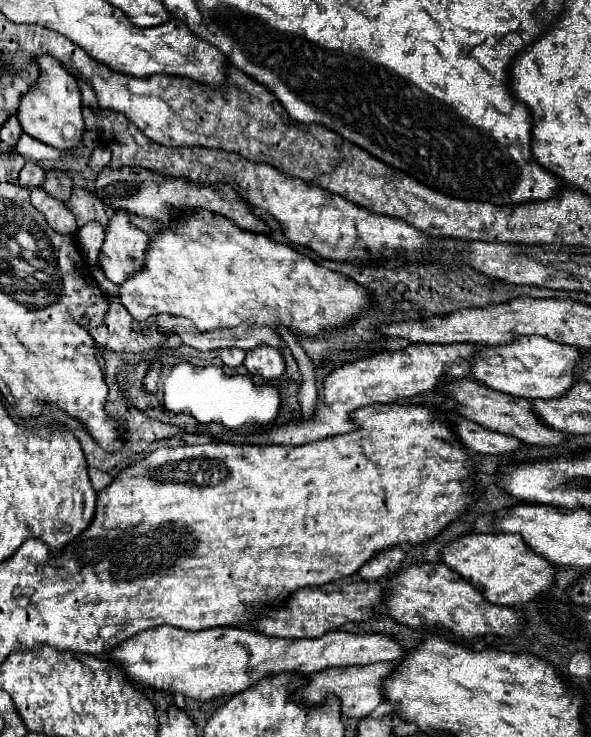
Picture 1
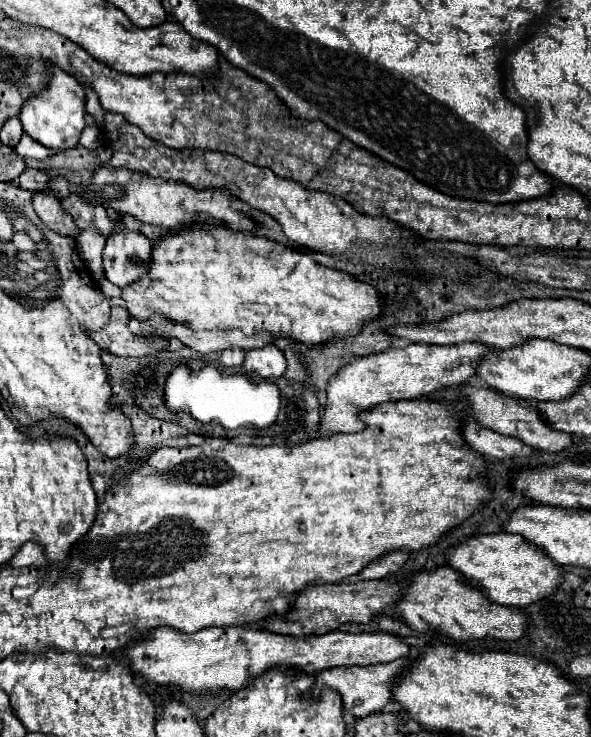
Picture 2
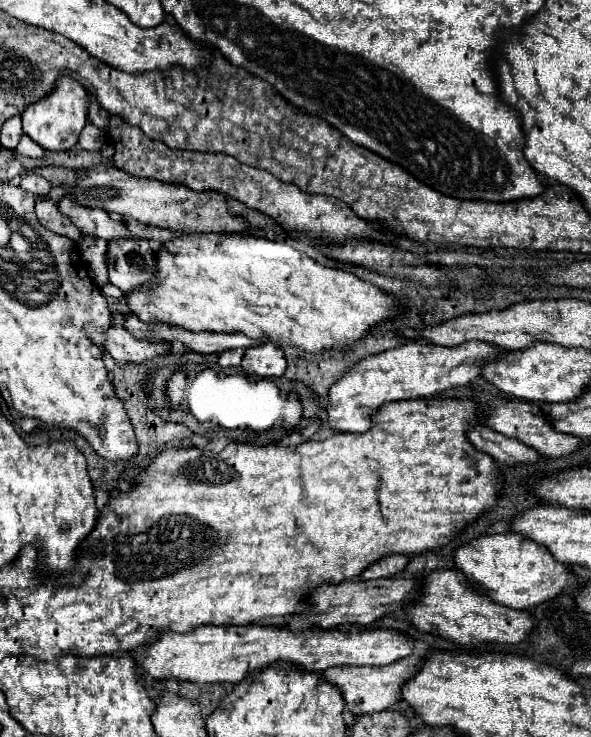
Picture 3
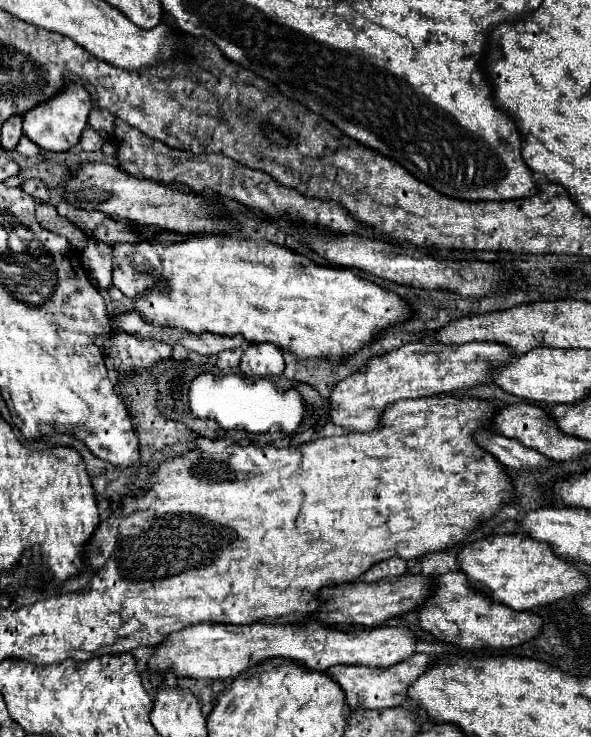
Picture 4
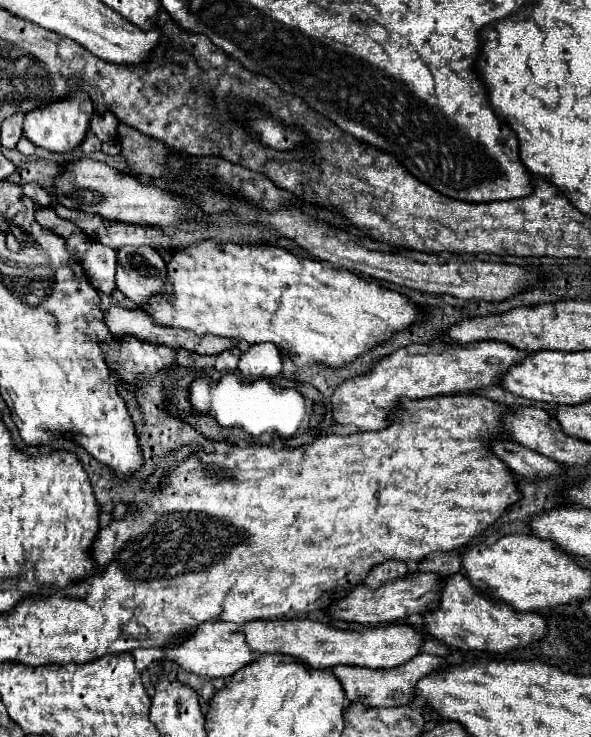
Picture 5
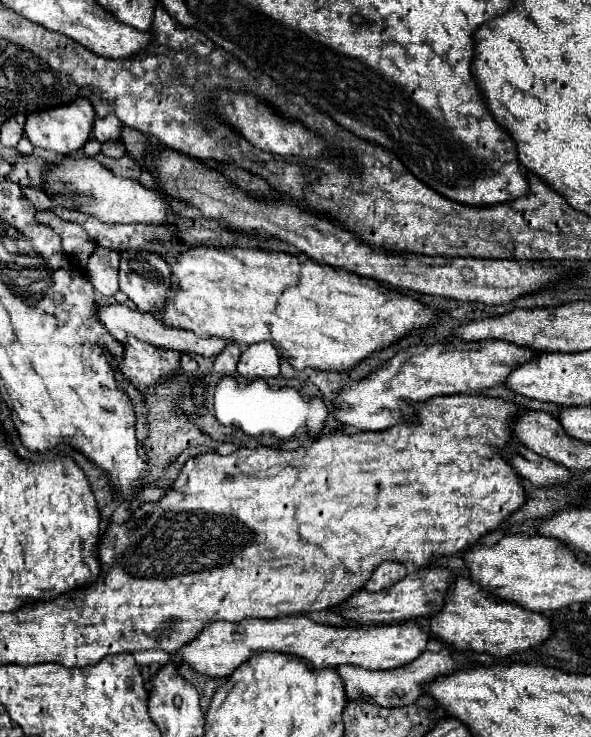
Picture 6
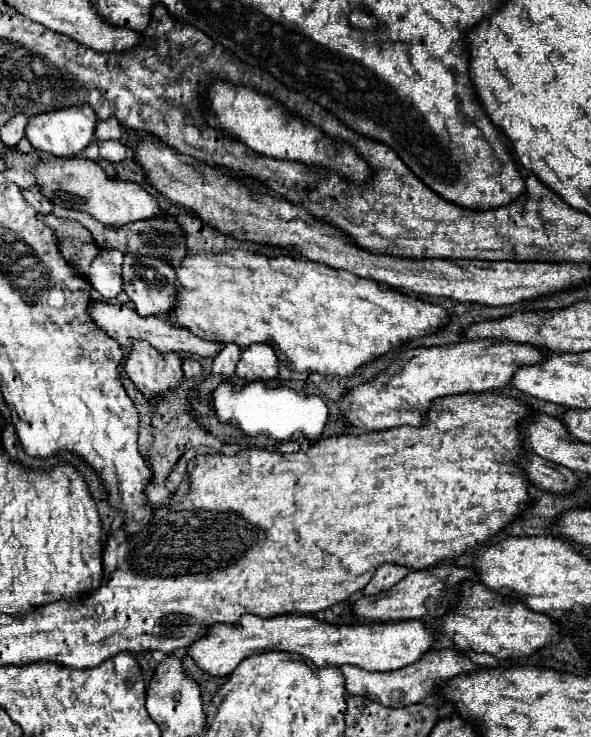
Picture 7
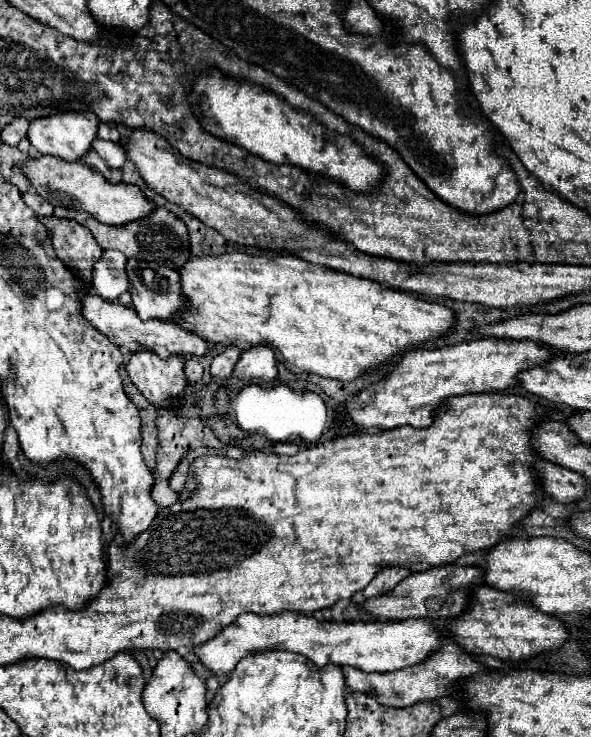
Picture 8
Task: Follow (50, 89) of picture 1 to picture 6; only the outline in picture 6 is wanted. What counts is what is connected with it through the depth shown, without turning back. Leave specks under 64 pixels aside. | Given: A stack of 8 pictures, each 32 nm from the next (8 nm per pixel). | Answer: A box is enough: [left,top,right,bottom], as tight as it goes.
[24,96,96,154]

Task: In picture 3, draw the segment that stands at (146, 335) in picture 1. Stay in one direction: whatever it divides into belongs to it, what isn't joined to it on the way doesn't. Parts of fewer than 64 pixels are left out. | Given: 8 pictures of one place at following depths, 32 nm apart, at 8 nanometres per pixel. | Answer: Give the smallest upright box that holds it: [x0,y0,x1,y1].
[92,310,170,364]

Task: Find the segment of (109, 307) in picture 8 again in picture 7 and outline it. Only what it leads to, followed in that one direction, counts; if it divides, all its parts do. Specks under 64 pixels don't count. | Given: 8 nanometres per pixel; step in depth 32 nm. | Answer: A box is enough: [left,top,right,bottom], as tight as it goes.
[90,302,222,356]

